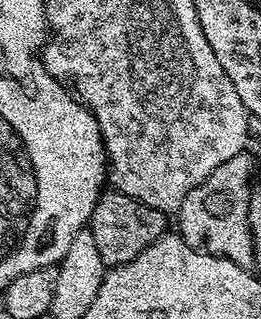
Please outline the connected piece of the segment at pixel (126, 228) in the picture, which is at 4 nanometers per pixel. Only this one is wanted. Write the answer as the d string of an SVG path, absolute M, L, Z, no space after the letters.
M104 191L98 196L98 202L94 204L94 210L90 215L88 228L92 235L92 243L96 245L96 251L100 251L100 259L103 265L113 267L123 265L140 251L144 251L162 234L167 232L167 214L160 209L153 209L128 195L117 191Z

